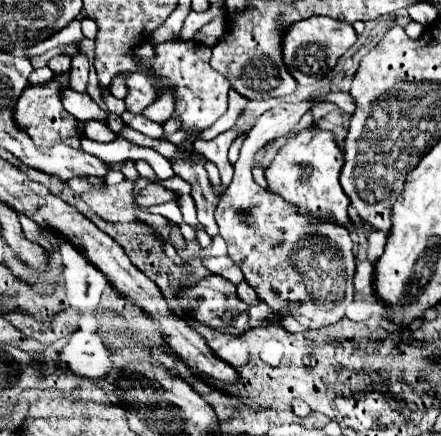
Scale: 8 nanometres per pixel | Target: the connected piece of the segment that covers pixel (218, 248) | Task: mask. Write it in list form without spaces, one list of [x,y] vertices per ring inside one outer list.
[[[217,235],[211,244],[211,249],[201,249],[200,256],[201,258],[207,257],[219,257],[227,255],[227,246],[224,239]]]

